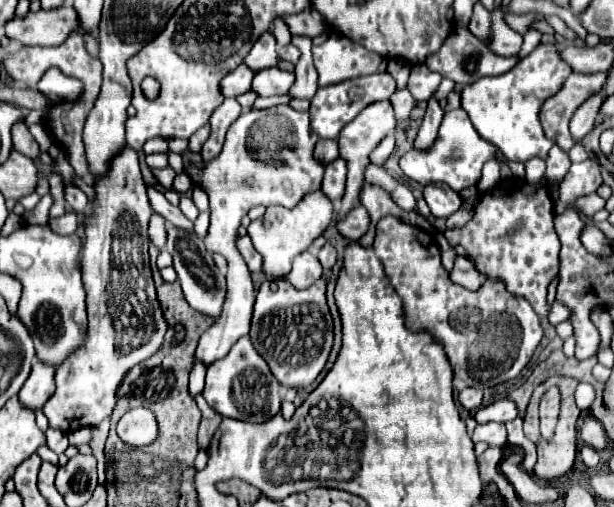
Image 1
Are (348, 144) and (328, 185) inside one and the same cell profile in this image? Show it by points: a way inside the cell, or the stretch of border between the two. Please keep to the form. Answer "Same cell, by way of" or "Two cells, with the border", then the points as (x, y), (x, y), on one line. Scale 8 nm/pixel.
Two cells, with the border (336, 206), (345, 192), (346, 176), (348, 173), (347, 161), (340, 156)

